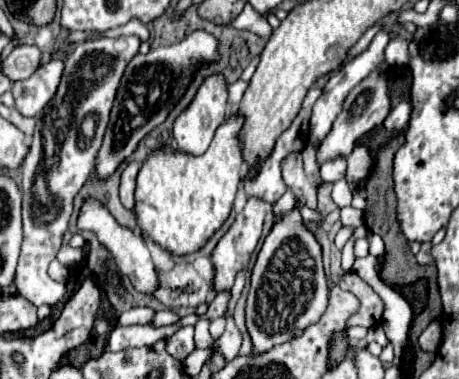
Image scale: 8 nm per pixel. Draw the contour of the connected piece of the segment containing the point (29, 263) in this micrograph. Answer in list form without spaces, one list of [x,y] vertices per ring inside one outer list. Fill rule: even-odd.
[[[102,37],[96,41],[80,43],[64,61],[64,75],[54,99],[36,117],[36,131],[30,153],[22,167],[22,225],[24,241],[16,269],[16,287],[22,297],[36,307],[54,307],[66,295],[66,285],[56,283],[48,275],[48,265],[56,257],[62,237],[68,229],[76,193],[94,171],[94,159],[102,145],[108,115],[120,77],[130,59],[140,49],[140,37]],[[86,115],[96,115],[96,135],[86,141],[80,139],[80,123]]]

